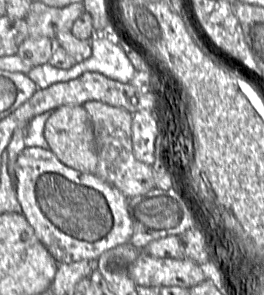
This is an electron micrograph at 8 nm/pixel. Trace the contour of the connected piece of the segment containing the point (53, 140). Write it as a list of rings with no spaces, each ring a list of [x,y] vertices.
[[[62,105],[54,109],[44,126],[49,149],[64,165],[82,173],[95,174],[98,158],[91,119],[82,105]]]

